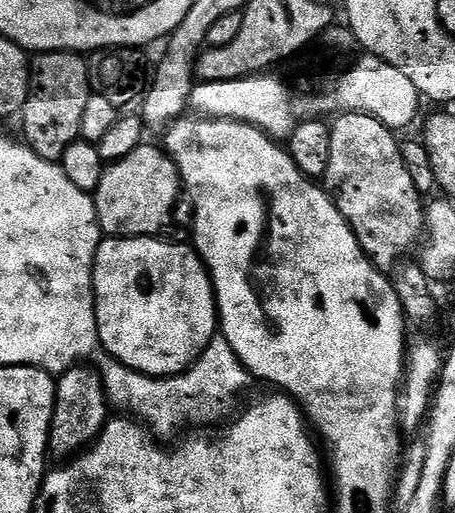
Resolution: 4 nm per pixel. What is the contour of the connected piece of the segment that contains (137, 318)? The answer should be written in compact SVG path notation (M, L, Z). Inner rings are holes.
M107 237L95 252L95 318L102 348L147 377L173 377L191 368L217 336L215 287L202 257L190 244L170 245L153 237ZM135 301L143 313L135 313Z

